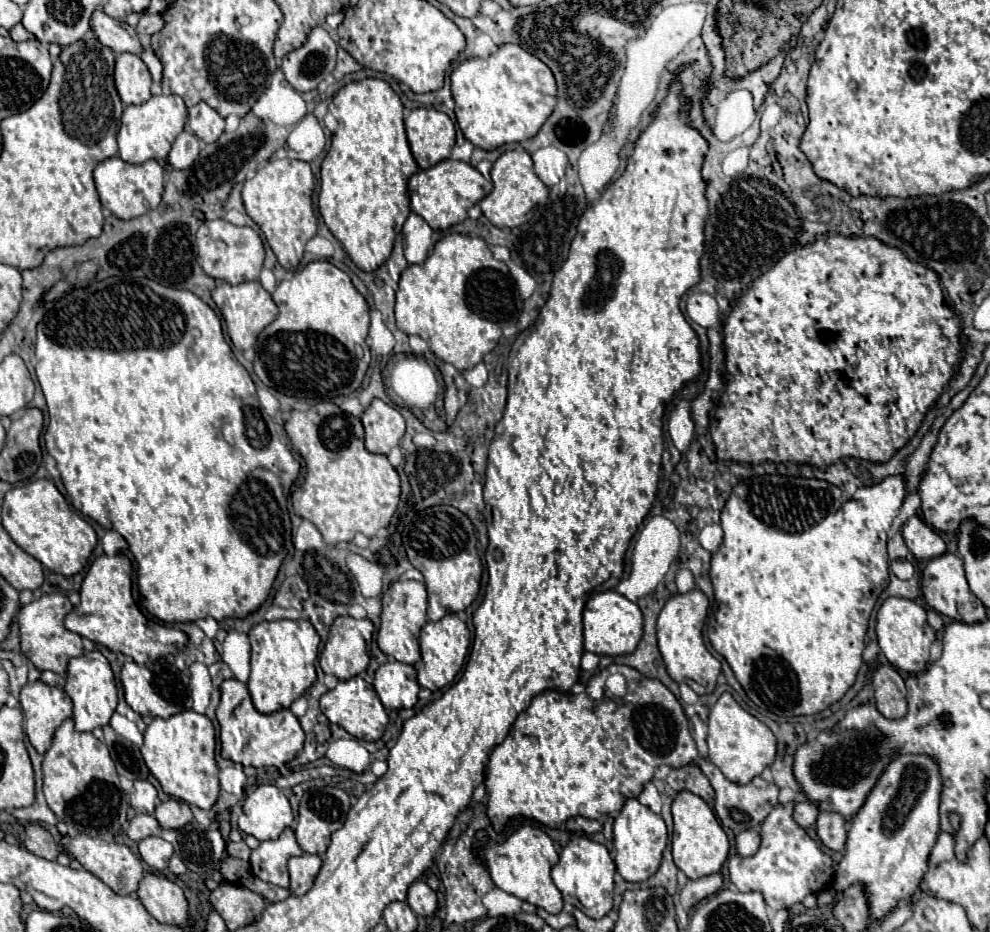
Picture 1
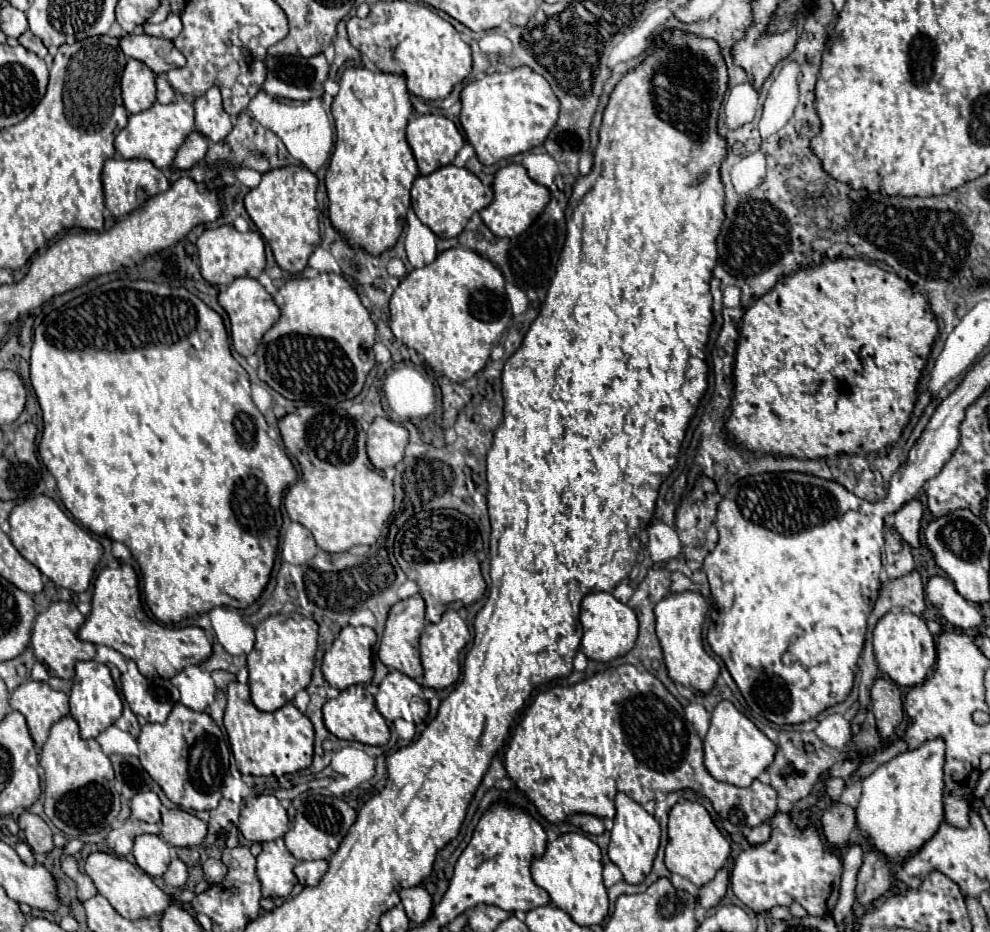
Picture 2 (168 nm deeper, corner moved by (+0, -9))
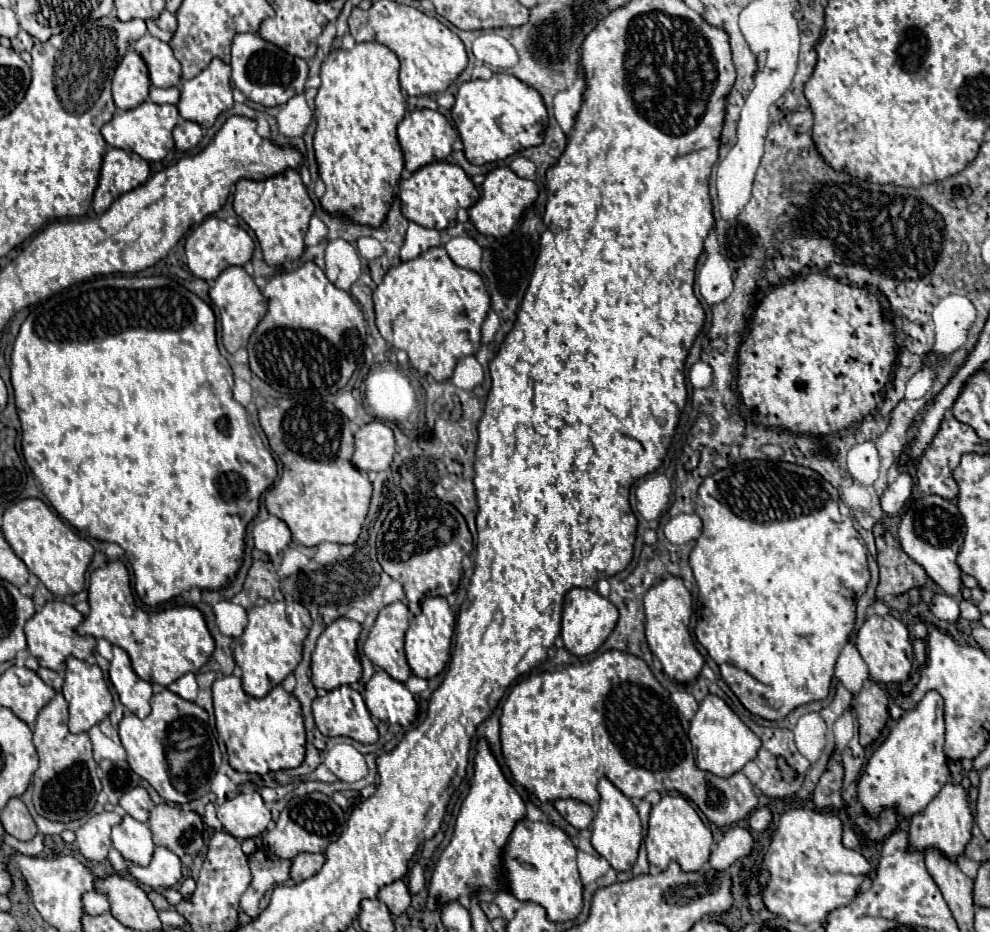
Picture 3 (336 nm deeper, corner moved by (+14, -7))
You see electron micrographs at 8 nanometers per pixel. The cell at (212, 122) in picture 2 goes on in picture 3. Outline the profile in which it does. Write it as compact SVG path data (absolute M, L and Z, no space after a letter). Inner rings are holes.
M219 59L201 71L197 77L183 81L177 109L183 119L211 127L217 115L233 107L231 97L231 67Z

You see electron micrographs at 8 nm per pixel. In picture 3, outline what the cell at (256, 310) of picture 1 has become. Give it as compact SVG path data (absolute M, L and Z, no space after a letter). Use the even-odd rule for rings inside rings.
M227 267L215 281L215 285L209 291L211 301L219 309L221 315L221 327L223 327L223 345L229 353L235 353L237 349L247 345L249 335L257 327L257 323L263 319L267 313L267 301L261 295L259 287L255 285L253 277L245 273L243 267Z

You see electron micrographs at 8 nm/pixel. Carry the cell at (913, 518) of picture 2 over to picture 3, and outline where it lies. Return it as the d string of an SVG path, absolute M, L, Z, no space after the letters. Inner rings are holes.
M899 473L899 477L883 493L883 497L881 497L881 509L889 517L897 517L899 511L905 507L907 499L911 497L911 487L913 487L911 477L907 473Z

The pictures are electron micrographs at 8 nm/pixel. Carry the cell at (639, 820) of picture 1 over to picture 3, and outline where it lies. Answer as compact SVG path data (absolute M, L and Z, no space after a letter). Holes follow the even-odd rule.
M601 779L597 785L597 791L601 795L599 801L599 811L593 819L593 835L591 835L591 845L593 849L605 857L613 869L617 869L619 873L623 873L625 869L633 867L633 861L637 859L637 851L639 845L643 841L643 827L641 827L641 819L637 809L633 807L633 803L609 781L609 779Z

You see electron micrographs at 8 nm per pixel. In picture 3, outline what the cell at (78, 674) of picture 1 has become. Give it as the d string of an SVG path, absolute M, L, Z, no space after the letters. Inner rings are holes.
M69 657L67 669L65 669L65 683L63 683L63 697L69 703L69 731L71 733L85 733L93 725L101 723L111 711L113 711L113 699L111 693L103 681L103 673L97 665L91 665L87 661Z

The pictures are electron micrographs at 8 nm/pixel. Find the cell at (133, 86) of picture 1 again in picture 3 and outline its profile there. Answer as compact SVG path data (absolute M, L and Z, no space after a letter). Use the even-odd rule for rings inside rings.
M127 51L113 75L113 99L119 109L133 109L143 103L149 95L149 73L145 61L135 53Z

